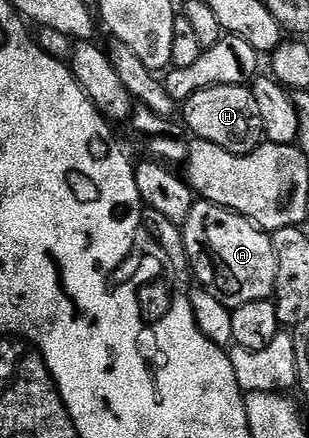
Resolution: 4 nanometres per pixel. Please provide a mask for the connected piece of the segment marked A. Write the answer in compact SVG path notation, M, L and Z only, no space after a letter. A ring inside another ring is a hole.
M196 200L193 211L181 223L185 247L199 272L198 284L210 286L229 307L268 300L277 283L277 255L270 236L260 229L250 217L243 217L211 201ZM211 273L215 278L211 281Z

